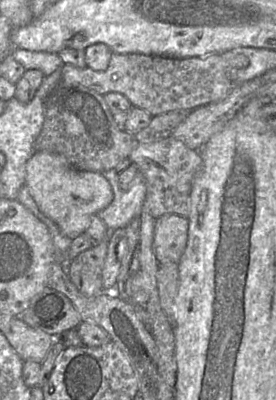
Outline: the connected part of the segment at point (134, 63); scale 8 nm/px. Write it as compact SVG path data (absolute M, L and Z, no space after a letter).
M112 52L109 65L105 70L79 68L63 63L60 67L60 81L70 85L80 85L101 95L118 92L124 95L131 106L147 111L152 117L176 110L193 110L200 106L220 101L227 97L235 87L228 76L227 63L220 54L203 57L173 58L165 56L145 55L139 53L119 54Z

